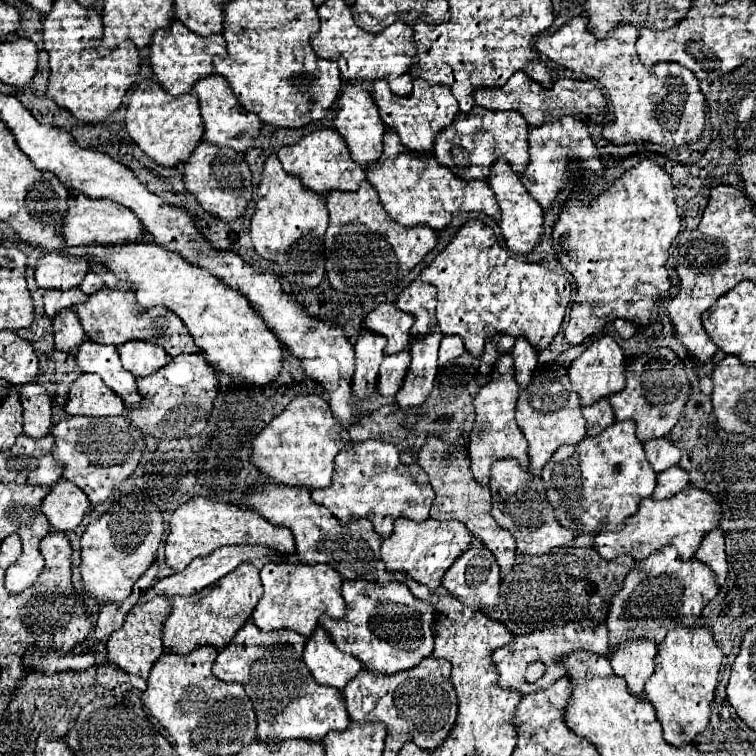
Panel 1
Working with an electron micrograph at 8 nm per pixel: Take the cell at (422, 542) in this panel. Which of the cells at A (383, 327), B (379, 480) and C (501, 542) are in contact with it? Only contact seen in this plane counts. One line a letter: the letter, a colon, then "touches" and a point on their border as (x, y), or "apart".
A: apart
B: touches (406, 518)
C: touches (457, 521)

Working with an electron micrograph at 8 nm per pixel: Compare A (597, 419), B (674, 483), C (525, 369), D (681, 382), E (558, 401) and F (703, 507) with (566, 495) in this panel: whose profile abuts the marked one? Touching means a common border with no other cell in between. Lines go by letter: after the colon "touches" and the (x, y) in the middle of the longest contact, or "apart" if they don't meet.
A: touches (601, 431)
B: touches (655, 484)
C: apart
D: touches (635, 427)
E: touches (557, 448)
F: touches (625, 519)

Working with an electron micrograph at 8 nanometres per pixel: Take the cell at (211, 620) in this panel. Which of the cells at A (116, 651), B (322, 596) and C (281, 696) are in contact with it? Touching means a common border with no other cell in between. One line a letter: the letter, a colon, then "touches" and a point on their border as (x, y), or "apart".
A: touches (162, 625)
B: touches (261, 594)
C: touches (234, 635)

